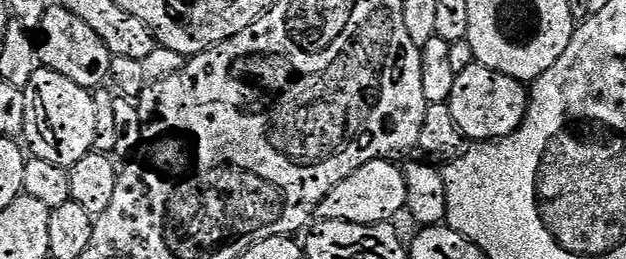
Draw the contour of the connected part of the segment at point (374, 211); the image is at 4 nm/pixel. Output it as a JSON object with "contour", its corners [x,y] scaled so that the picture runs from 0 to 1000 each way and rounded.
{"contour":[[[604,610],[564,664],[545,710],[538,710],[513,772],[506,826],[518,857],[538,849],[558,865],[577,865],[578,873],[599,873],[604,857],[623,861],[639,822],[645,822],[650,792],[650,745],[647,741],[647,680],[642,653],[629,622],[617,610]]]}

